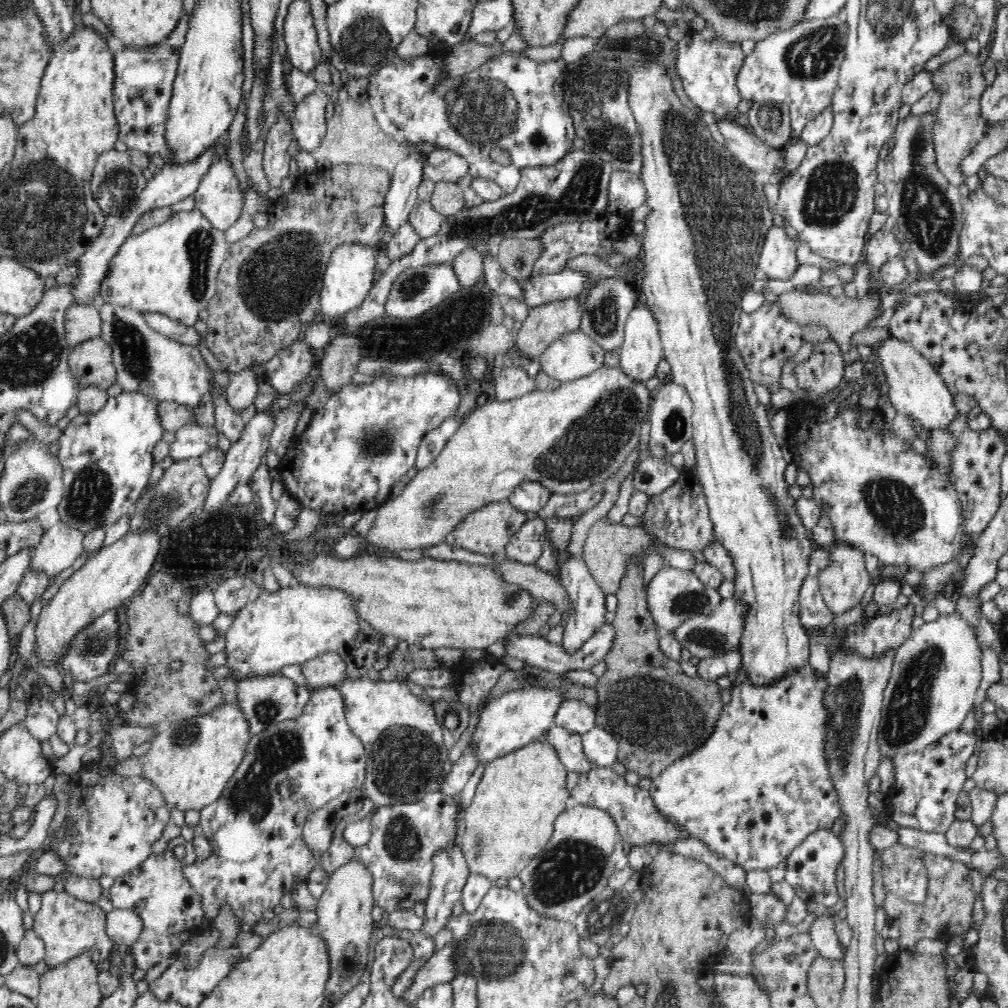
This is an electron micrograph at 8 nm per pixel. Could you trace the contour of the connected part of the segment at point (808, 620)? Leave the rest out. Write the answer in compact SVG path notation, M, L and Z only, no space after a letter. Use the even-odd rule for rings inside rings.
M814 572L808 574L800 588L799 606L800 623L807 634L810 634L810 630L824 630L826 626L834 624L834 613L823 599Z

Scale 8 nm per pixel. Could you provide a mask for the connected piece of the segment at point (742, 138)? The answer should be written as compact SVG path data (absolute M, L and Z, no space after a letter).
M729 116L716 119L718 129L725 139L726 149L746 170L753 174L765 171L771 175L785 167L783 149L766 145L749 128L730 121Z

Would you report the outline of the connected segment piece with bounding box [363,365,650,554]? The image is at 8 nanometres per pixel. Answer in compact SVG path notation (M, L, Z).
M602 365L588 376L564 381L555 390L534 389L514 400L481 401L460 424L442 452L430 466L420 469L401 494L378 507L370 532L363 536L368 548L385 548L391 554L398 550L414 550L434 546L445 540L462 519L472 511L490 503L508 499L522 482L543 484L553 493L570 494L591 489L610 478L628 458L640 440L640 430L648 411L650 391L642 381L620 376L616 367Z

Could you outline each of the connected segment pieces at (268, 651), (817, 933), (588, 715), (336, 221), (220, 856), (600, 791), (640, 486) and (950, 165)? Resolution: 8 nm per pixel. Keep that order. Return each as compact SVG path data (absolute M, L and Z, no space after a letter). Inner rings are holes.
M294 583L293 586L280 588L273 593L260 592L252 602L236 612L236 618L226 631L226 666L230 674L239 678L278 675L284 666L304 664L328 652L336 652L346 662L347 677L352 679L368 678L372 664L377 661L375 647L380 644L379 634L362 621L354 611L353 599L344 591L332 587L309 587Z
M837 916L816 918L808 933L810 933L812 943L814 943L814 947L818 949L820 955L828 960L842 960L843 963L846 950L842 947L835 931L837 921Z
M568 699L560 704L554 723L566 730L583 735L595 725L596 711L582 699Z
M342 164L342 166L336 166L336 168L330 168L330 170L318 170L316 176L306 173L302 175L302 178L298 179L298 194L296 194L296 192L294 192L294 194L285 194L273 200L273 203L267 209L270 220L264 229L255 228L246 238L228 246L228 256L227 259L224 260L223 267L220 268L216 294L210 299L207 306L209 316L206 320L207 331L205 336L207 347L212 351L215 358L218 359L218 362L221 362L226 371L233 374L237 373L240 369L250 367L253 363L265 365L267 361L273 356L276 356L283 348L302 339L303 328L308 323L314 322L314 316L319 316L318 310L321 287L323 286L325 269L329 264L328 262L332 251L342 243L360 243L375 248L382 242L382 238L388 237L384 222L384 220L386 220L384 219L384 204L390 184L392 184L392 180L387 172L382 172L382 170L370 170L370 168L366 168L366 166L360 166L360 168L356 170L356 174L354 174L354 168L352 168L352 166L344 166L344 164ZM244 308L252 310L252 314L254 314L256 318L250 318L250 320L246 318L246 320L242 320Z
M338 686L312 691L307 708L298 719L274 724L260 734L251 735L244 759L230 777L220 798L199 810L202 834L212 845L213 853L203 859L203 864L183 868L184 876L202 900L205 916L198 929L209 929L207 924L213 925L224 904L230 906L244 926L264 919L272 913L283 896L292 891L294 884L306 881L310 871L320 864L321 856L313 853L302 838L308 815L344 791L362 787L365 780L365 749L345 716L344 697Z
M612 767L592 768L585 773L567 772L566 782L565 787L570 793L571 804L590 805L610 813L628 847L650 843L667 845L678 839L692 837L673 826L668 819L661 818L648 789L642 789L638 784L626 783L624 776L617 775Z
M649 457L635 464L633 487L635 492L648 493L649 496L664 492L666 488L682 476L672 463L662 458Z
M968 51L932 71L933 88L939 91L940 102L935 109L932 145L937 166L944 177L956 187L964 183L966 175L960 169L960 162L972 152L976 144L990 131L990 123L981 113L981 96L988 84L982 75L982 63Z

